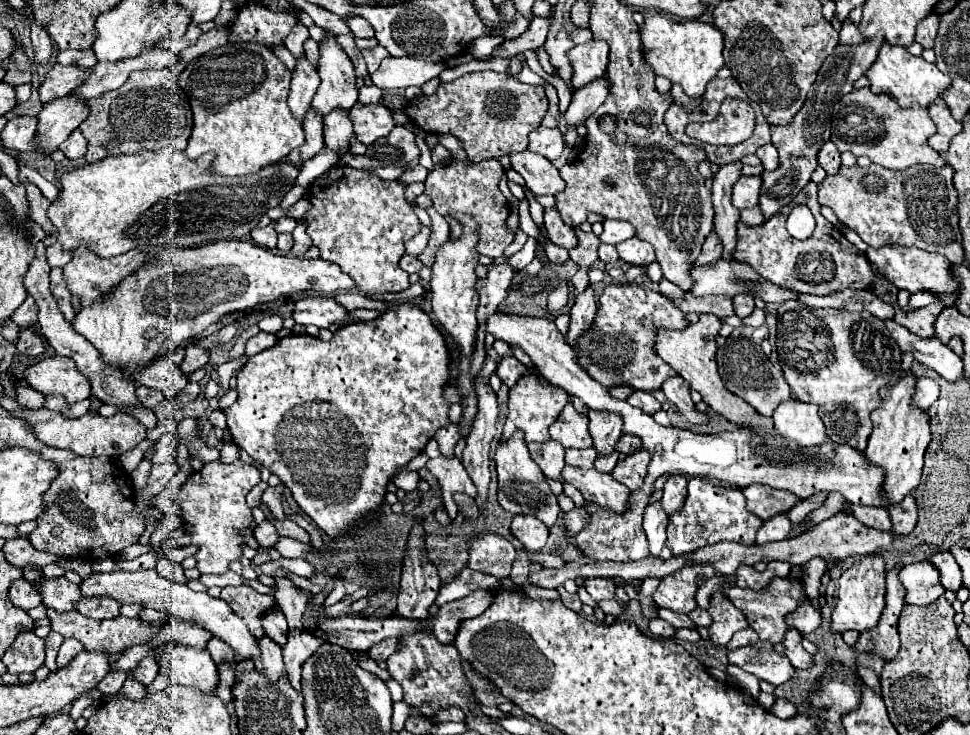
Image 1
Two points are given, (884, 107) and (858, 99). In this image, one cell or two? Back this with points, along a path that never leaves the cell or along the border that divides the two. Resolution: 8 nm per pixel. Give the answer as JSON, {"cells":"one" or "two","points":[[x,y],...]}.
{"cells":"one","points":[[871,103]]}

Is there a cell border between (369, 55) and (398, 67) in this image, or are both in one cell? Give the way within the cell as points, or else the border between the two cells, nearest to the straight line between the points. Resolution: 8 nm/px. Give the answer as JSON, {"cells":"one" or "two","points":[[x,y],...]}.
{"cells":"two","points":[[371,75],[374,74],[376,70],[378,70],[380,64],[384,61],[384,58],[390,56]]}

